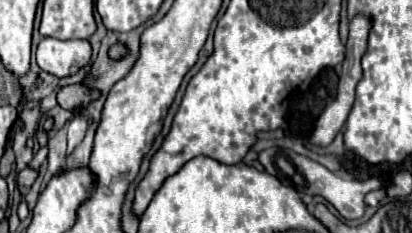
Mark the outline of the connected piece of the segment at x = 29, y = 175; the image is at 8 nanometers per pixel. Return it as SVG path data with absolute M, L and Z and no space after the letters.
M24 168L20 174L18 174L18 188L22 194L26 194L30 190L30 186L34 184L38 176L38 170L32 170L32 168Z

